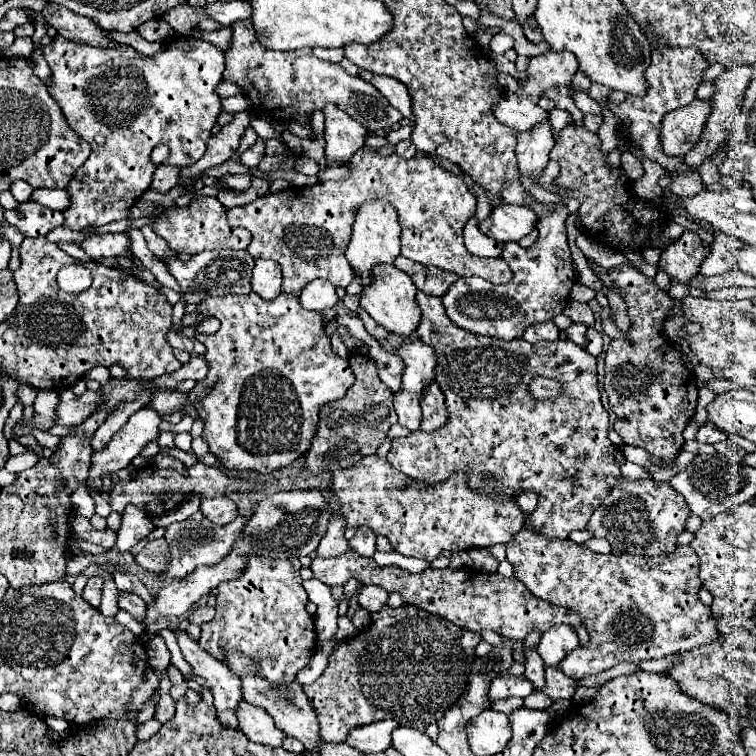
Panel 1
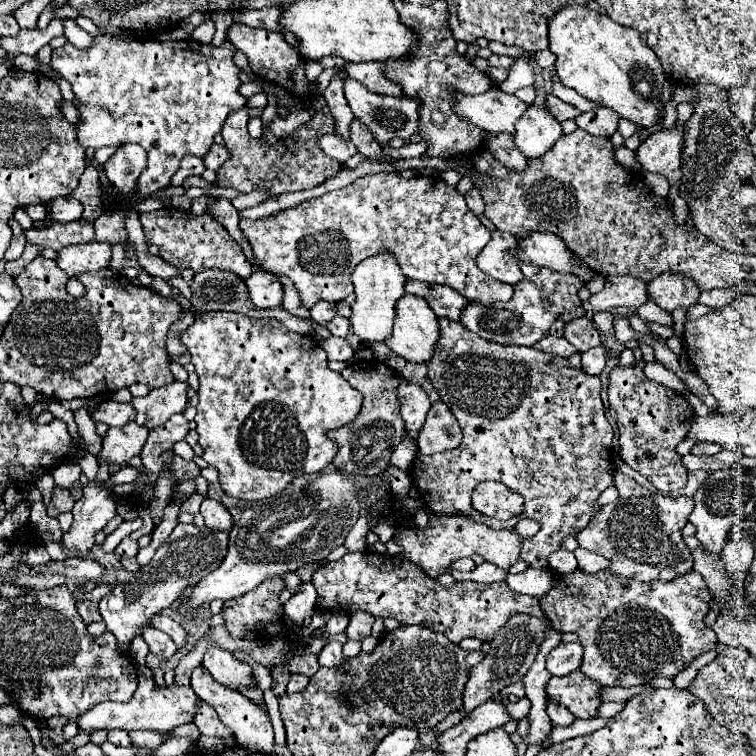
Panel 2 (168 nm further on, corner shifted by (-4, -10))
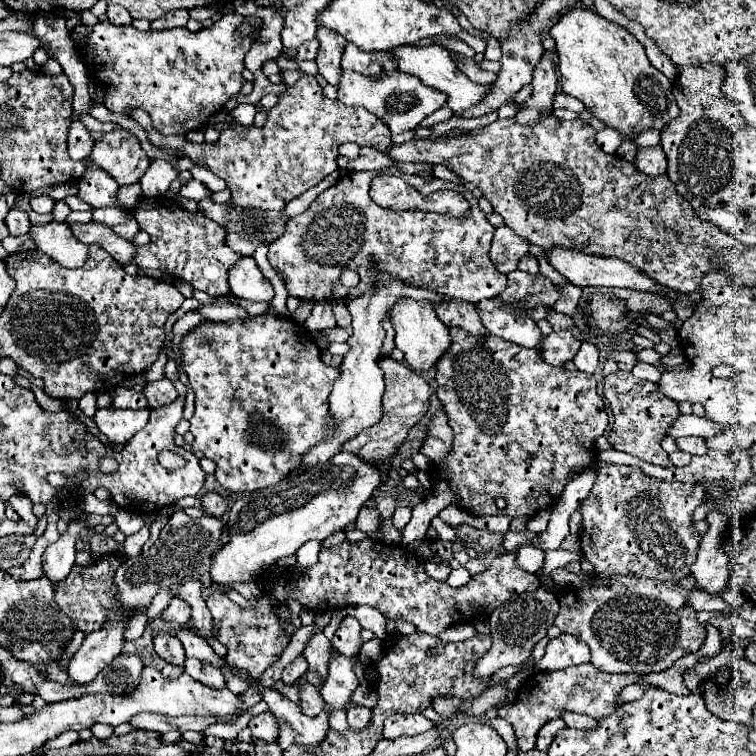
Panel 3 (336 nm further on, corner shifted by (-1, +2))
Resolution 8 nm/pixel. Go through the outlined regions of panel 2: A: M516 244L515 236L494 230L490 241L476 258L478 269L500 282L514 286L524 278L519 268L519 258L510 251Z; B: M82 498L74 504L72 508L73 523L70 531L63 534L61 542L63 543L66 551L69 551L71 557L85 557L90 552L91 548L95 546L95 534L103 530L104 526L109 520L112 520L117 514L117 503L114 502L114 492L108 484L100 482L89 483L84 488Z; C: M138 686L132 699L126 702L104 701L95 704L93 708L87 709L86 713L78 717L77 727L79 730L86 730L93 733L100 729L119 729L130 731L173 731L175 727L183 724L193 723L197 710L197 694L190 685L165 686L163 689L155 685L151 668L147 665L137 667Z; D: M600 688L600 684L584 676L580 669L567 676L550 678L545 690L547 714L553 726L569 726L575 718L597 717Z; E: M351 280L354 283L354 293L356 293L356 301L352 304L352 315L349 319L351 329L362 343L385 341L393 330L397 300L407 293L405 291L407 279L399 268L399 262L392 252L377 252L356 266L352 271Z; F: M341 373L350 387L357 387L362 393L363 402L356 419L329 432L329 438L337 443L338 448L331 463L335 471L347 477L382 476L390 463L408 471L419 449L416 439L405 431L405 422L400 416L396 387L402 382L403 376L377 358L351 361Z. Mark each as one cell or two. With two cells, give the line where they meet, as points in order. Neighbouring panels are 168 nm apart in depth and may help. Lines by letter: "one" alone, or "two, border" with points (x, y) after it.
A: one
B: one
C: one
D: two, border (548, 698), (552, 698), (564, 706), (575, 717)
E: one
F: two, border (405, 431), (391, 452), (390, 462)

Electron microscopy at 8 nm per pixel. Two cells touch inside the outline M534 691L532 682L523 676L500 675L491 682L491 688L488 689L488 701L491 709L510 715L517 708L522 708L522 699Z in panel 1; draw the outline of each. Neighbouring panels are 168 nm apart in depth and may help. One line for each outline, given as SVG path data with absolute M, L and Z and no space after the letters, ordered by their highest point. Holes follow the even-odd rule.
M500 675L491 682L491 688L488 689L488 701L493 704L494 701L506 701L509 698L524 699L534 691L532 682L523 676Z
M509 698L506 701L494 701L493 704L490 704L491 709L503 712L506 715L512 714L517 708L523 707L522 699L520 698Z

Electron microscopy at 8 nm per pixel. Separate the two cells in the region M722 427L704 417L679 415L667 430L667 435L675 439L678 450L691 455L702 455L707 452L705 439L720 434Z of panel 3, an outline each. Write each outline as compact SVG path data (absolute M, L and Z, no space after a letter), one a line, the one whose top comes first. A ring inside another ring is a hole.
M689 414L688 416L679 415L667 430L667 435L673 437L673 439L682 437L707 439L710 436L720 434L722 429L719 424L715 424L704 417L694 416L694 414Z
M682 437L675 439L675 444L678 450L689 453L691 455L702 455L707 452L705 439L700 437Z

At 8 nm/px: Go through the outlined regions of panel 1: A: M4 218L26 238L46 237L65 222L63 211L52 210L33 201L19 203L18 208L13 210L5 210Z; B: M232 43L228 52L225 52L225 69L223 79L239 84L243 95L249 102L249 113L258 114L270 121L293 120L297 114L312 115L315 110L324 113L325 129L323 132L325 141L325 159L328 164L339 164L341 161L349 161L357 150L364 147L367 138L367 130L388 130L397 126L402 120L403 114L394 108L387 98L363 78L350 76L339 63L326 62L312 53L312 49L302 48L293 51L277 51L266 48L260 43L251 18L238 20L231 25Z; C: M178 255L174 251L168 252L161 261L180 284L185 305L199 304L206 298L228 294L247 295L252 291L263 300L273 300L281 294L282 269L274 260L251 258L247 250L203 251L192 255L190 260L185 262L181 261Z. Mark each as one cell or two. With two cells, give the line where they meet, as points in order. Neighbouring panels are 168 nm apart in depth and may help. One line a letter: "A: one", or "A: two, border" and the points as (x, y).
A: one
B: two, border (323, 111), (328, 102), (335, 103), (367, 129)
C: two, border (255, 259), (250, 275), (250, 288), (252, 290)

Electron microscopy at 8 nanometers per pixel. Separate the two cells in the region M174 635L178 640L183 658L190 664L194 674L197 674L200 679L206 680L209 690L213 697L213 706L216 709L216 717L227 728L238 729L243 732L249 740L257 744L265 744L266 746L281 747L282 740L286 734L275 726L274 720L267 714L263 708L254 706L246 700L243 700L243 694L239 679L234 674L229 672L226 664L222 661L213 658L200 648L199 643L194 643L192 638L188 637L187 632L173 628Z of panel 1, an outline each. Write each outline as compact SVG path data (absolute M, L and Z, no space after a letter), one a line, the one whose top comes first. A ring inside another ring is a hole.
M173 628L178 640L183 658L190 664L194 674L206 680L213 697L213 706L216 717L227 728L237 729L238 719L235 717L235 707L239 699L243 699L239 679L229 672L226 664L213 658L200 648L199 643L194 643L187 632Z
M239 699L238 707L235 707L235 717L238 719L237 729L252 742L281 747L286 734L275 726L274 720L263 708Z

